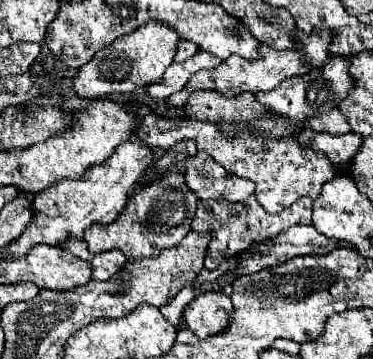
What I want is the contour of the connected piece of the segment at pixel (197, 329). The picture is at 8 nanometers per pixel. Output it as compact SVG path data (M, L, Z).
M204 292L184 308L184 320L198 338L210 338L230 326L234 306L228 296L218 292Z

